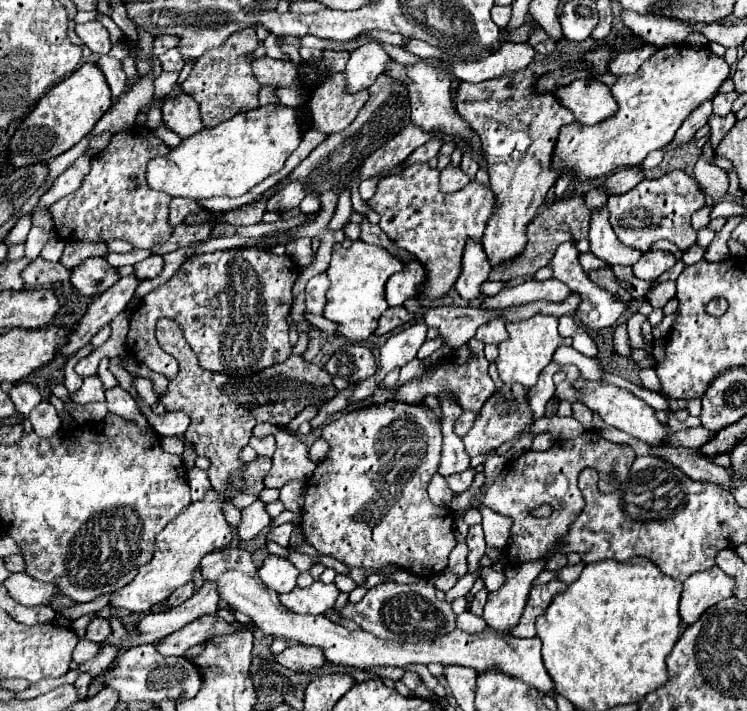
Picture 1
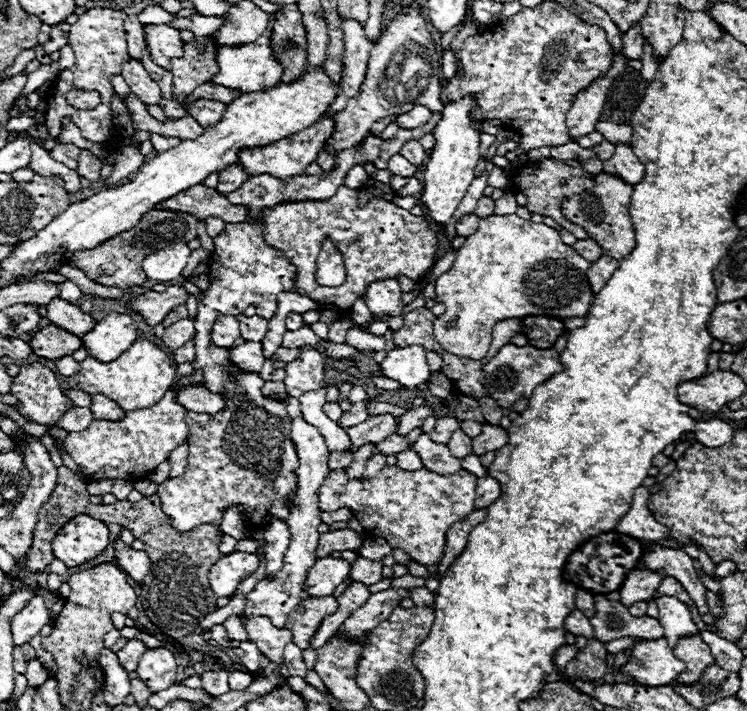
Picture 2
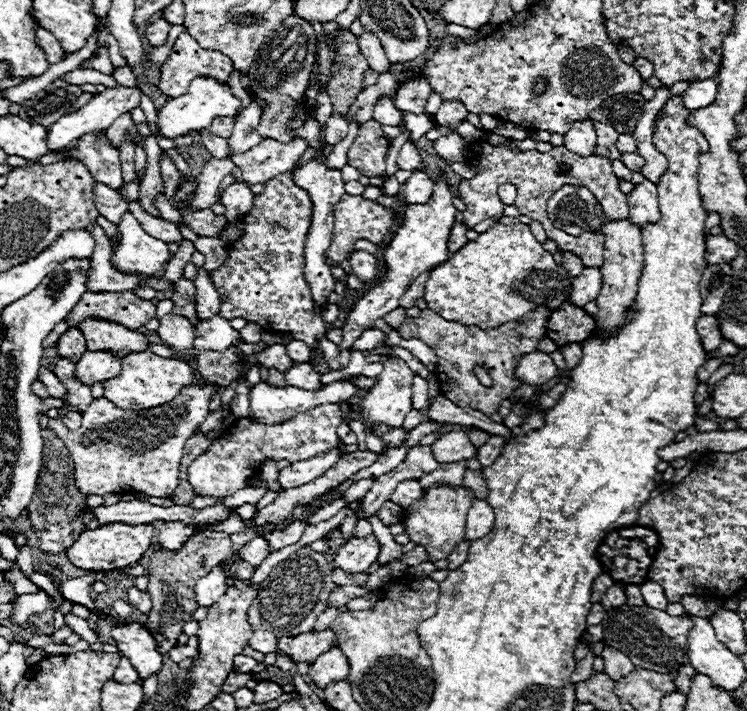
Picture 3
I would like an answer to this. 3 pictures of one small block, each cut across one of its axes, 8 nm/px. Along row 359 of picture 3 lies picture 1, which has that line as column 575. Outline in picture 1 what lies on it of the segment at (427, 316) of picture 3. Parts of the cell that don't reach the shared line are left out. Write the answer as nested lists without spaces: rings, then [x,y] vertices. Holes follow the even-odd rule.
[[[588,430],[576,438],[570,440],[556,440],[556,446],[534,452],[526,450],[522,456],[512,458],[504,470],[500,472],[498,480],[486,488],[484,498],[478,498],[478,504],[486,504],[494,512],[512,518],[512,530],[508,538],[506,556],[512,564],[524,564],[544,558],[552,548],[556,548],[558,540],[562,540],[568,534],[568,528],[572,522],[580,516],[584,508],[584,498],[578,490],[578,474],[584,468],[594,468],[600,474],[598,488],[600,492],[614,492],[618,490],[620,482],[610,482],[608,472],[628,472],[632,462],[636,460],[636,454],[626,444],[614,444],[600,436],[596,430]],[[516,482],[516,484],[514,484]],[[550,504],[552,514],[548,518],[534,518],[532,510]]]

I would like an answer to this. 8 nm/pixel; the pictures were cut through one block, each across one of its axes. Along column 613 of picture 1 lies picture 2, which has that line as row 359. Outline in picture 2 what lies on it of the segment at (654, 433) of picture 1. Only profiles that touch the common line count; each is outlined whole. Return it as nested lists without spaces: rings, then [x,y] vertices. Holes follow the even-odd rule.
[[[422,346],[390,350],[386,360],[380,362],[380,376],[396,380],[406,390],[422,388],[430,378],[426,350]]]

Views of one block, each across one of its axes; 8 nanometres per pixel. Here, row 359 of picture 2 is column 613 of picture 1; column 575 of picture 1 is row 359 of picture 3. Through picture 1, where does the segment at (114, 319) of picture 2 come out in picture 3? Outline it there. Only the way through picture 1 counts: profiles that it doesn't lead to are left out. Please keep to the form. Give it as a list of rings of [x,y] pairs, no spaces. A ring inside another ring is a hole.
[[[86,352],[76,364],[76,380],[92,386],[118,376],[120,368],[120,360],[116,360],[110,352]]]

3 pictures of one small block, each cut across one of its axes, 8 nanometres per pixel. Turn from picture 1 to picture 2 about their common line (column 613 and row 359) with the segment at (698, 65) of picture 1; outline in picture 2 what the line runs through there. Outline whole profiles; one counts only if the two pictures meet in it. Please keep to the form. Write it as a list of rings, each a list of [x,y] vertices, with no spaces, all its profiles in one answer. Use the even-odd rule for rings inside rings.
[[[140,338],[110,364],[98,362],[96,358],[88,356],[84,362],[80,362],[80,366],[82,370],[76,376],[66,378],[68,386],[80,388],[88,394],[106,394],[110,400],[116,400],[116,404],[120,404],[124,412],[154,406],[166,394],[166,390],[172,386],[172,380],[176,378],[172,358],[150,340]]]

